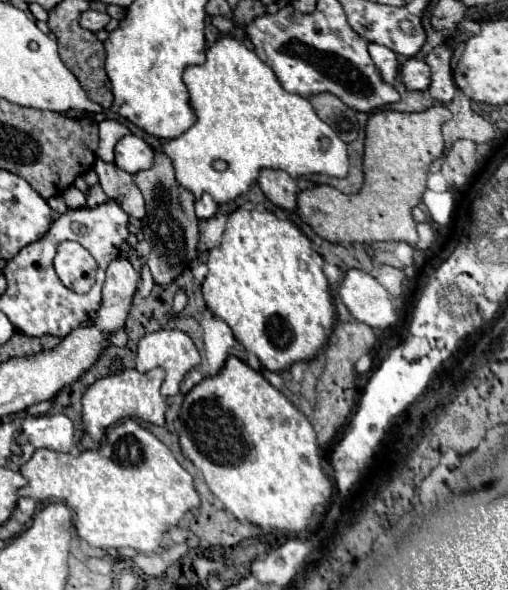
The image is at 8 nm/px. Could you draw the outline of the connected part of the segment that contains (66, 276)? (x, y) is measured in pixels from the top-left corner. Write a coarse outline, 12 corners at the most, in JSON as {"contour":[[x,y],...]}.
{"contour":[[78,243],[58,249],[58,277],[88,293],[96,277],[94,257]]}

